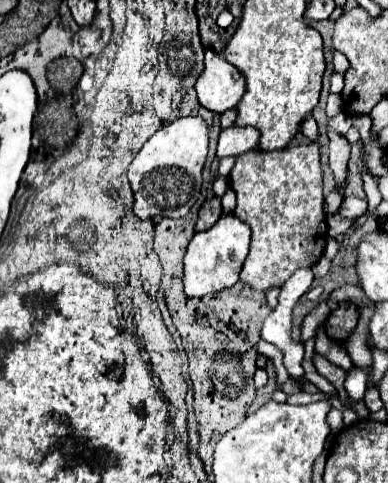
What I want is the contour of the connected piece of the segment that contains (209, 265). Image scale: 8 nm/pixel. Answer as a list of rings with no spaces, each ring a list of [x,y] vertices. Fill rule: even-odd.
[[[233,213],[223,215],[211,229],[195,233],[185,253],[185,293],[189,297],[203,297],[207,293],[217,293],[233,287],[239,281],[239,271],[249,251],[249,237],[251,229],[243,221],[235,219]]]

